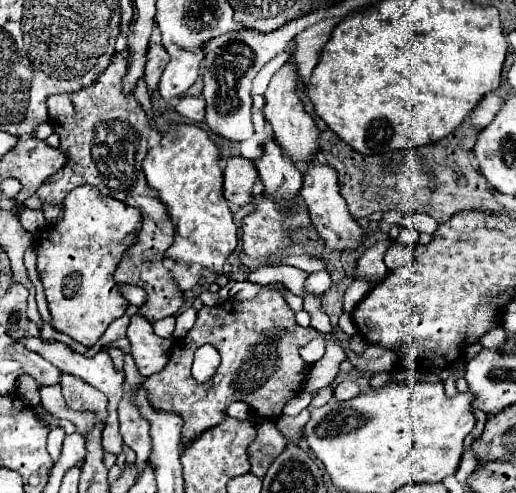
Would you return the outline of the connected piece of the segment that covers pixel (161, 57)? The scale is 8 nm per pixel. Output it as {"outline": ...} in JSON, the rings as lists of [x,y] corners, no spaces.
{"outline":[[[150,44],[150,48],[148,48],[148,62],[146,62],[146,70],[144,70],[150,94],[158,86],[160,74],[162,74],[166,64],[168,64],[168,52],[164,50],[164,46],[162,44]]]}

